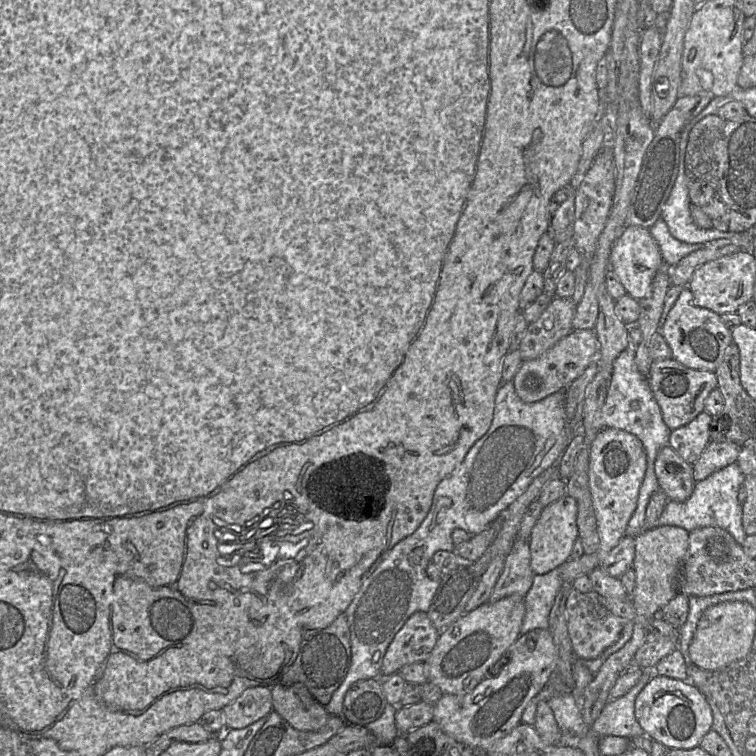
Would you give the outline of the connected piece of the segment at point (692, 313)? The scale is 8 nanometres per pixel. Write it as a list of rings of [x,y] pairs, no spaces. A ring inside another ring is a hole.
[[[685,286],[671,307],[667,317],[660,328],[657,328],[669,346],[672,358],[683,366],[701,371],[715,372],[721,363],[727,347],[732,343],[731,330],[727,328],[720,316],[706,308],[701,308],[693,303],[693,296],[688,288]]]

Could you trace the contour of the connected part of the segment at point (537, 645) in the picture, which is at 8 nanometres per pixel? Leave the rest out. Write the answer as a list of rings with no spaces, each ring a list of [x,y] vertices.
[[[539,628],[521,634],[494,672],[470,693],[443,694],[434,704],[433,721],[458,742],[486,751],[521,723],[522,713],[530,700],[555,674],[557,660],[558,649],[549,629]]]

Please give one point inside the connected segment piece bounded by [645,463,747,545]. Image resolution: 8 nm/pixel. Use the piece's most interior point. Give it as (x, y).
(714, 502)

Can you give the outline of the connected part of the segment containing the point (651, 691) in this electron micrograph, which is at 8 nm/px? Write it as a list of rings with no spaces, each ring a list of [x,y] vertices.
[[[653,676],[638,693],[634,715],[644,733],[668,749],[692,749],[712,727],[712,711],[705,696],[688,680]]]

